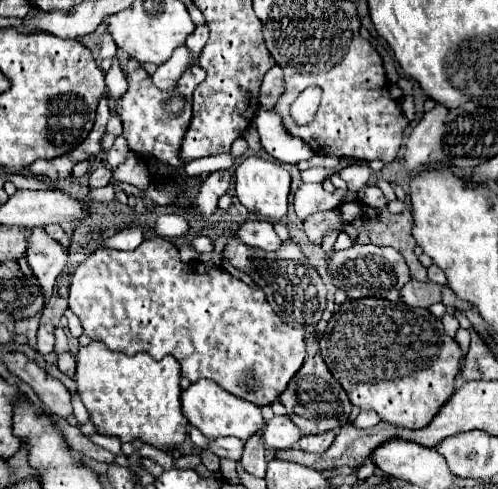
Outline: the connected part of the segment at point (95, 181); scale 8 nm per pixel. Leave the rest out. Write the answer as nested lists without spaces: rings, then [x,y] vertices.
[[[97,167],[89,175],[89,187],[105,187],[111,181],[111,167]]]

